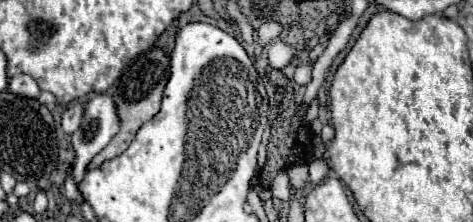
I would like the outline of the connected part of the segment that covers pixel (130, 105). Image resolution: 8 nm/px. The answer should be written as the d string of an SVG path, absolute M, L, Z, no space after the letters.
M151 48L149 52L141 54L121 76L119 80L119 86L113 94L115 98L115 104L117 104L117 110L119 110L119 116L121 116L121 130L113 136L113 140L109 142L109 146L105 150L101 150L89 164L89 168L95 168L99 164L103 164L105 160L111 160L115 156L121 156L131 140L135 138L137 130L149 122L161 108L161 96L163 96L163 90L165 90L165 84L171 76L171 60L169 56L163 52L163 48Z

